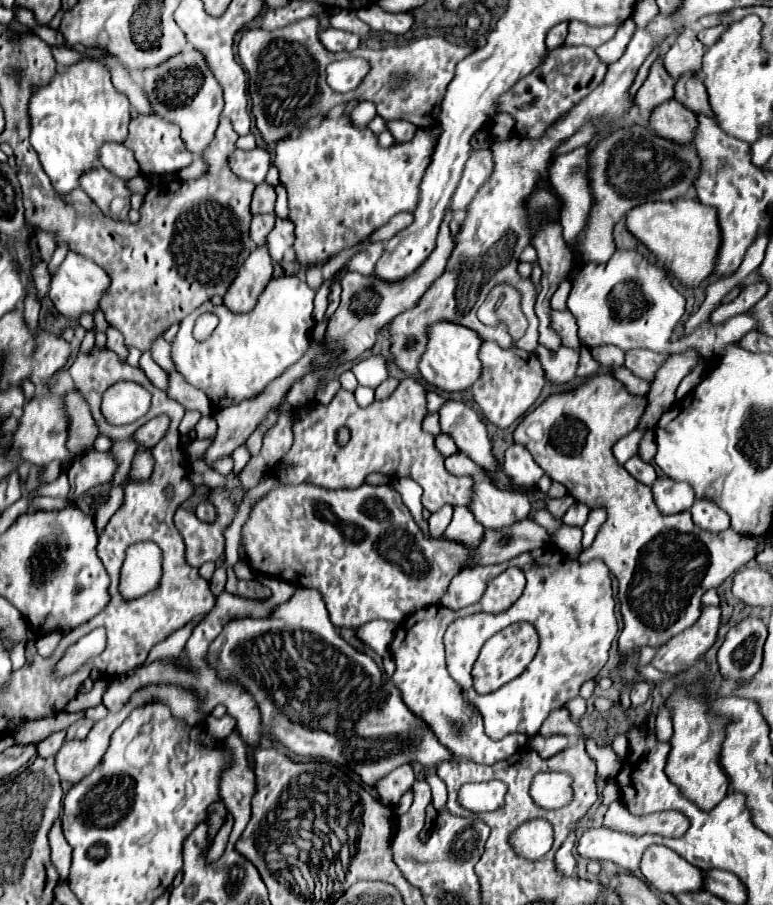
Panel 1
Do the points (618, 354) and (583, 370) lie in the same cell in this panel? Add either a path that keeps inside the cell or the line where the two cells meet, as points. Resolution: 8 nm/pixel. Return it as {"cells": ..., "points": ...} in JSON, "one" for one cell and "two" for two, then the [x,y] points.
{"cells":"two","points":[[590,349],[592,357],[601,365],[601,368],[603,370]]}

